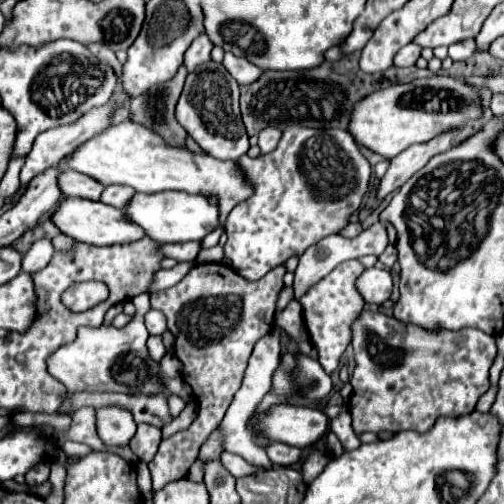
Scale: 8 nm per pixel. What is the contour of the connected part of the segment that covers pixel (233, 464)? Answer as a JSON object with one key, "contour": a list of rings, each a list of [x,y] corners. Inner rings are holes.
{"contour":[[[224,451],[220,459],[223,466],[225,466],[235,478],[249,476],[264,470],[263,467],[249,464],[241,456],[228,451]]]}

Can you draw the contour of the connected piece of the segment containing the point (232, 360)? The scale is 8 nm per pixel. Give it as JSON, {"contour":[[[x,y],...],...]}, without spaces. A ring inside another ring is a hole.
{"contour":[[[223,262],[195,264],[187,276],[161,292],[151,294],[151,308],[161,310],[167,318],[167,328],[175,336],[175,356],[181,360],[181,376],[193,388],[199,414],[185,432],[177,432],[159,444],[155,458],[149,462],[153,490],[167,482],[185,478],[191,464],[199,456],[199,448],[209,434],[221,424],[227,408],[243,384],[249,356],[259,338],[273,324],[279,292],[283,290],[285,266],[277,266],[263,278],[251,282],[233,272]]]}

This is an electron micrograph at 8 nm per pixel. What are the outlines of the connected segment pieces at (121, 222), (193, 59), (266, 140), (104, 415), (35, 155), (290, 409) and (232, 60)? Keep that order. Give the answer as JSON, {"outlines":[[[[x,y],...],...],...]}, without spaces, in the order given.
{"outlines":[[[[67,198],[59,204],[57,212],[53,214],[53,222],[59,226],[59,230],[77,242],[93,244],[93,246],[111,246],[111,244],[131,244],[141,238],[145,238],[145,232],[141,226],[129,222],[125,210],[107,206],[103,202],[93,200],[81,200],[81,198]]],[[[201,34],[201,38],[197,38],[185,52],[185,68],[189,72],[195,72],[197,66],[207,64],[211,60],[211,50],[213,50],[213,44],[205,34]]],[[[267,126],[267,128],[263,128],[263,130],[259,132],[259,148],[261,148],[261,152],[263,152],[263,154],[265,154],[265,152],[271,152],[271,150],[277,146],[279,138],[281,138],[281,130],[279,130],[277,126]]],[[[109,404],[97,408],[95,414],[97,414],[97,434],[105,444],[109,446],[129,444],[129,440],[135,436],[137,422],[131,410],[117,404]]],[[[117,92],[109,104],[105,104],[105,108],[95,108],[93,112],[89,112],[89,116],[81,116],[81,120],[77,120],[77,124],[71,124],[71,126],[59,126],[59,128],[53,128],[53,130],[47,130],[43,134],[39,134],[33,142],[33,148],[31,152],[27,154],[25,158],[25,164],[21,168],[21,184],[27,186],[37,174],[41,174],[43,170],[51,168],[51,166],[57,166],[57,162],[61,158],[65,158],[69,152],[73,152],[77,146],[81,146],[85,140],[93,138],[95,134],[99,134],[101,130],[105,130],[109,126],[109,116],[111,116],[111,104],[115,100],[127,100],[129,96],[125,92]]],[[[277,406],[265,416],[255,418],[255,430],[265,432],[273,442],[285,442],[297,448],[315,446],[329,432],[329,416],[305,406]]],[[[225,52],[223,66],[227,68],[227,72],[229,72],[239,84],[253,84],[253,80],[259,80],[261,74],[265,72],[263,68],[251,64],[249,60],[237,58],[237,56],[231,54],[231,52]]]]}

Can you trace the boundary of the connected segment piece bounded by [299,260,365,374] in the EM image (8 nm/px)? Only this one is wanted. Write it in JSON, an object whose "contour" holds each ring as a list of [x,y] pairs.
{"contour":[[[345,260],[341,262],[333,272],[329,272],[323,280],[319,280],[299,302],[303,306],[303,318],[309,332],[309,340],[317,348],[319,364],[325,372],[333,372],[339,368],[341,356],[351,340],[351,326],[359,312],[365,308],[365,302],[361,300],[359,292],[355,292],[355,280],[365,270],[363,264],[357,260]]]}

